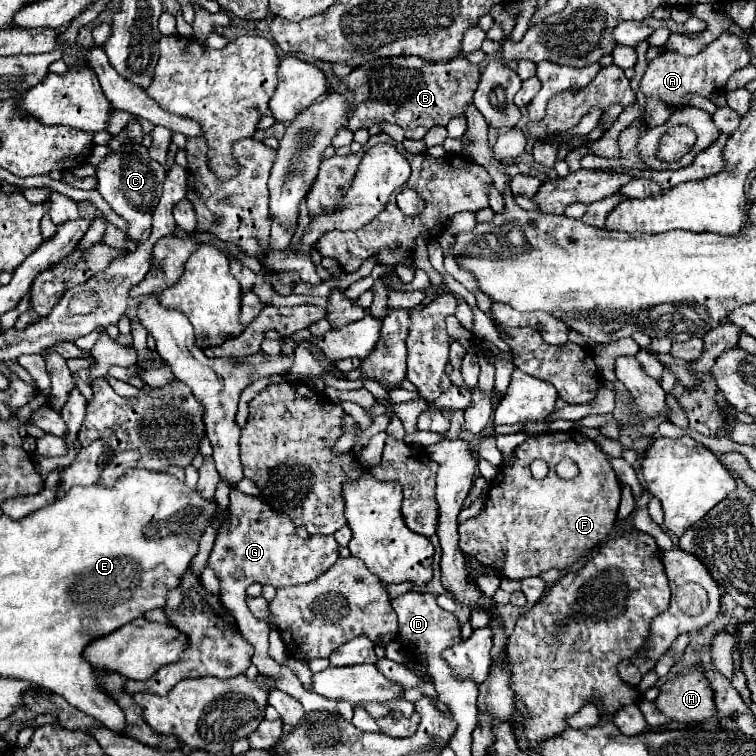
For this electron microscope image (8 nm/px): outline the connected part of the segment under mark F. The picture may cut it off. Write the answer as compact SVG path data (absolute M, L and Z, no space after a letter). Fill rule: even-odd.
M578 430L570 432L546 432L546 434L532 434L526 442L522 442L516 448L516 460L500 468L500 474L494 478L492 488L488 492L488 502L486 508L476 516L466 520L464 524L458 526L460 534L460 548L466 554L474 554L478 560L482 560L486 566L498 562L498 554L504 552L506 558L500 564L500 574L510 576L510 578L530 578L530 576L540 576L542 572L550 568L560 568L566 570L570 568L584 552L596 548L600 542L604 542L614 528L616 514L618 514L618 504L620 504L620 480L616 472L612 470L608 454L604 454L598 444L586 436L582 436ZM534 458L542 458L548 462L548 474L542 480L532 478L530 474L530 462ZM564 458L572 458L580 472L572 480L562 480L554 468L556 464Z

